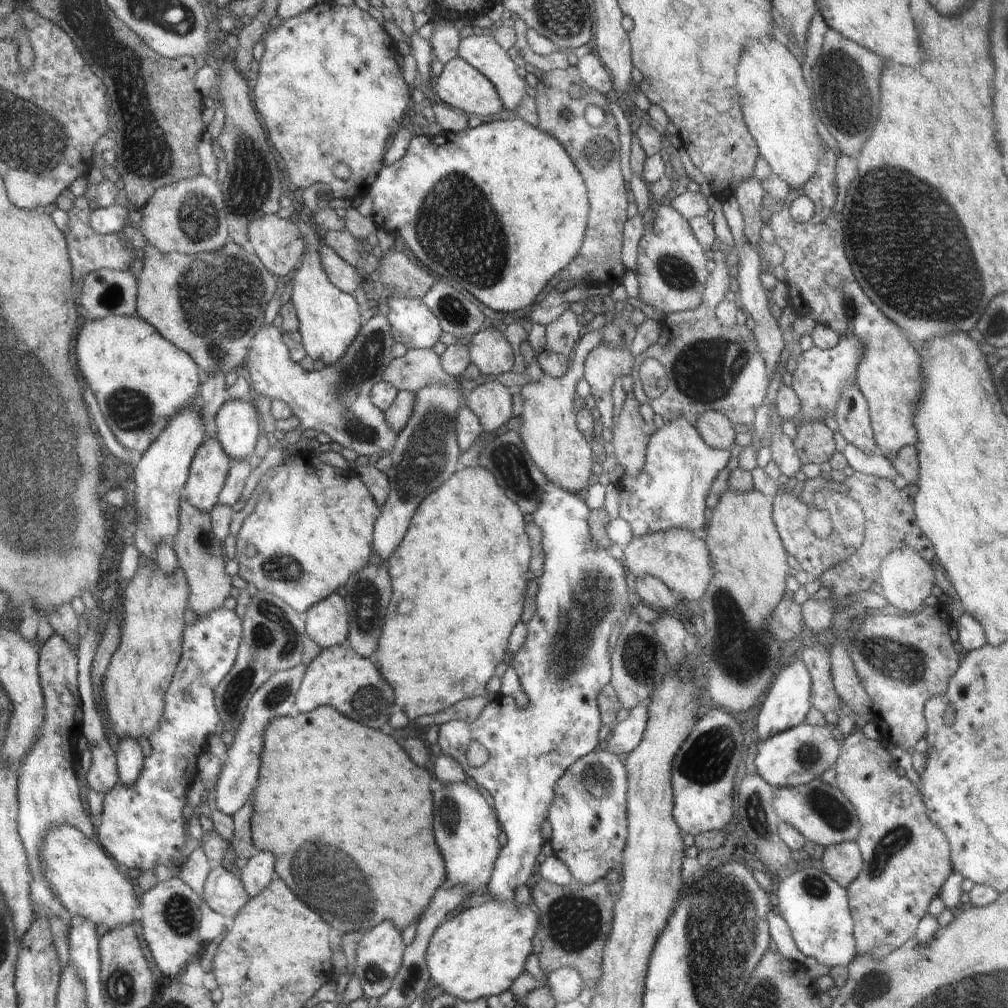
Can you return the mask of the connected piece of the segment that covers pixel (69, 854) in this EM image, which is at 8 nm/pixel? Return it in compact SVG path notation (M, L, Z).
M70 823L55 826L47 834L41 858L49 883L74 916L92 919L104 931L142 920L136 886L130 882L125 868L98 838L87 835Z

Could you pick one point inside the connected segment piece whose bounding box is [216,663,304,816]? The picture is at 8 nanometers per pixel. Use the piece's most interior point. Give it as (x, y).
(275, 698)

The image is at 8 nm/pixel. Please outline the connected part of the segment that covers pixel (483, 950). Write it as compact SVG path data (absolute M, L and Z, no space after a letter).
M495 899L446 918L434 931L425 952L431 986L439 986L444 993L463 1001L476 1001L480 997L494 997L507 992L514 979L525 971L524 964L532 950L532 938L538 926L538 919L528 905L514 901L500 902Z

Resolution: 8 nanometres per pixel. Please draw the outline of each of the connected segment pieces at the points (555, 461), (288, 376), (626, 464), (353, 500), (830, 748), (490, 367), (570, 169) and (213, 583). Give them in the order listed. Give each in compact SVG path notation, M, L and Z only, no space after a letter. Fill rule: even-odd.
M604 324L598 331L590 331L577 342L576 352L573 356L569 369L564 376L554 378L547 375L541 380L529 383L524 387L517 388L524 397L522 411L522 427L519 435L524 441L526 450L532 460L547 478L548 482L555 484L562 490L575 493L585 490L590 486L590 466L592 466L592 450L579 428L576 428L574 420L574 388L577 382L583 378L585 354L589 353L603 342L602 336Z
M380 314L365 319L363 328L356 334L347 352L320 370L308 371L300 363L295 363L282 337L282 330L272 323L265 324L252 341L244 374L254 395L262 394L271 400L284 401L301 420L301 427L285 433L284 443L298 443L305 430L320 430L328 434L332 441L360 455L370 457L389 453L397 435L386 422L384 413L370 400L371 388L377 381L382 381L383 372L393 359L392 346L395 340L389 320Z
M630 394L624 401L612 431L613 454L625 474L634 476L642 472L647 462L648 434L646 424L638 414L638 402L634 394Z
M309 450L296 451L284 462L277 461L269 482L264 486L262 498L243 521L236 536L235 553L238 573L259 591L276 595L297 613L304 614L316 602L335 593L336 588L347 584L352 574L370 563L372 524L380 516L380 508L355 469L342 470L322 462ZM252 546L256 553L250 558L245 551Z
M807 722L760 742L762 744L758 746L755 759L756 772L775 789L795 787L820 779L822 773L839 760L838 754L841 753L829 729L810 726Z
M490 324L467 340L471 362L482 374L497 375L511 372L514 353L502 331Z
M521 118L513 121L484 123L475 128L466 127L462 132L457 133L444 131L438 135L414 134L406 154L394 164L388 165L380 171L371 191L373 204L371 217L378 228L382 228L394 236L400 236L406 246L412 250L412 254L425 267L434 270L440 276L450 278L450 280L454 278L454 282L464 286L464 290L468 290L478 302L482 302L484 306L496 311L514 312L514 310L522 310L524 306L532 304L534 298L542 292L542 288L578 256L587 229L589 198L583 175L578 172L572 159L556 139L527 124Z
M184 495L180 516L181 525L179 533L175 536L175 551L191 584L190 608L192 608L195 617L206 616L217 608L222 608L224 602L232 594L232 578L228 576L229 570L226 570L228 558L224 543L215 535L211 511L202 510Z

